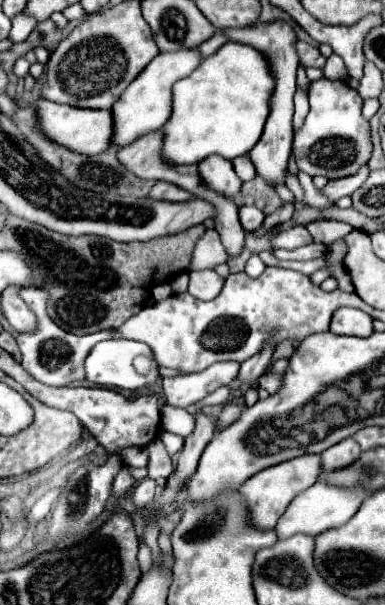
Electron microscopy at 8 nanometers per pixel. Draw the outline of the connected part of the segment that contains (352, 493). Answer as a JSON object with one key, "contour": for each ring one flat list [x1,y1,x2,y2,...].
{"contour":[[317,482,313,488,307,488,303,490,291,504,289,508,285,510,285,514,279,518,277,526,275,526,275,532,277,532,277,538,291,538,293,534,309,534,309,536,317,536,325,530,331,530,331,528,339,528,343,526,361,506,361,502,365,500,367,492,361,490,361,488,355,488,355,490,349,490,349,488,335,488,335,486,329,486,325,482]]}

